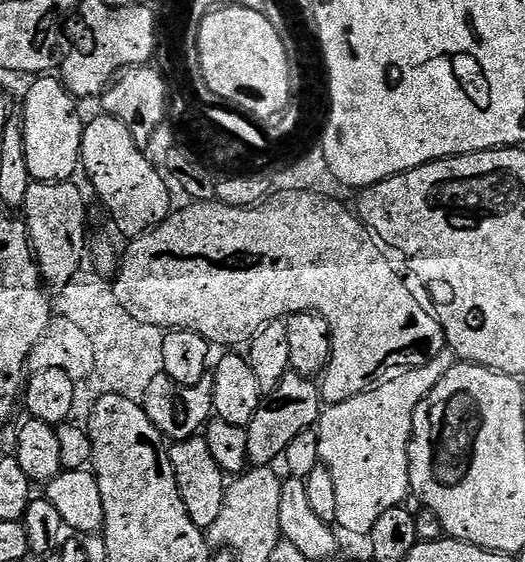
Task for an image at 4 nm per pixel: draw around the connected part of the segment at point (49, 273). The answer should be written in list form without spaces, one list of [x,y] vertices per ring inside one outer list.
[[[74,182],[36,183],[29,185],[21,208],[22,218],[31,238],[31,249],[35,253],[35,263],[48,288],[65,286],[84,266],[83,242],[87,239],[87,203]]]

